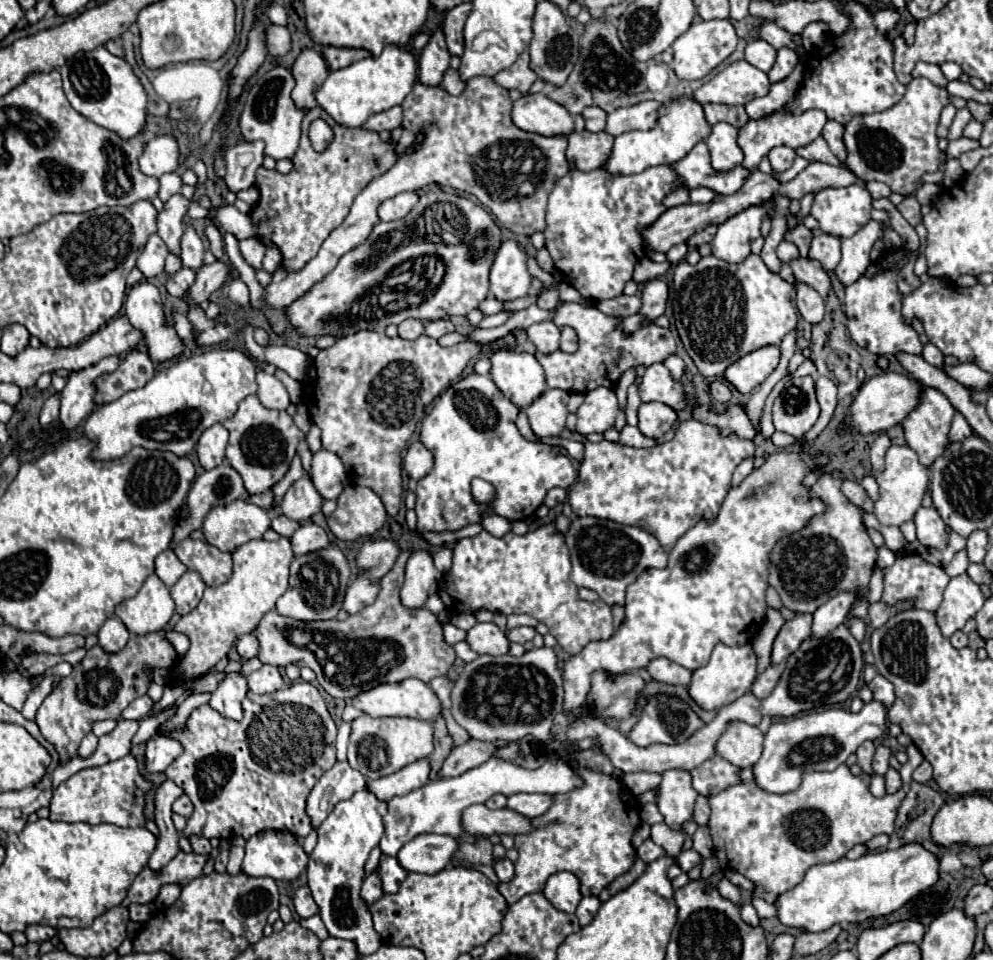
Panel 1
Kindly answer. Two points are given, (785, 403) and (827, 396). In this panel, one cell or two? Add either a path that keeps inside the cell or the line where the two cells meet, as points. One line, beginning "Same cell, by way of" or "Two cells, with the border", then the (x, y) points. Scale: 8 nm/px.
Two cells, with the border (800, 441), (811, 430), (811, 427), (813, 427), (813, 425), (817, 422), (817, 419), (819, 418), (820, 407), (817, 401), (814, 378)

